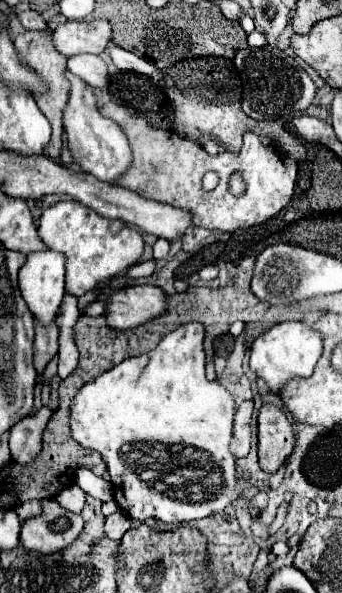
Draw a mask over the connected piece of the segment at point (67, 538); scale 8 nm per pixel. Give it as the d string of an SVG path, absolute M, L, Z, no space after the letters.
M43 499L41 507L41 515L23 521L19 541L29 551L57 553L77 539L85 521L77 513L65 511L55 499Z

